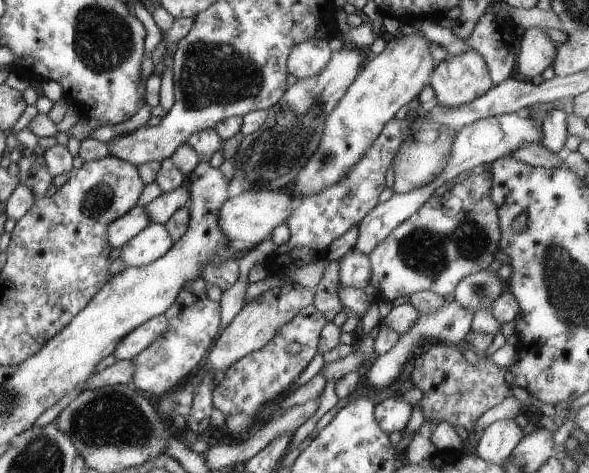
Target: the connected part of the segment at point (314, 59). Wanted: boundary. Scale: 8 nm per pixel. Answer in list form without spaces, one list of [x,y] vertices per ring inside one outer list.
[[[306,39],[290,49],[286,61],[287,73],[296,80],[306,79],[316,75],[328,63],[332,52],[326,41]]]

